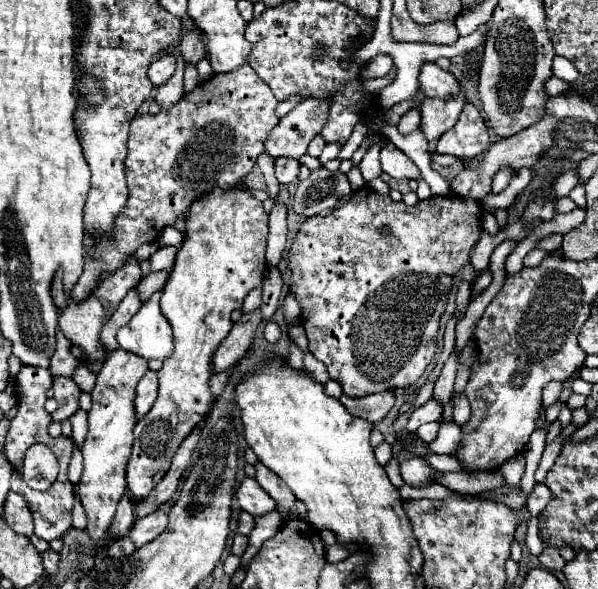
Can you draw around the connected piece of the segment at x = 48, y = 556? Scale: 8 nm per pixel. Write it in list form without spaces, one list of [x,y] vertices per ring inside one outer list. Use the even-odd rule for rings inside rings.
[[[47,549],[41,553],[41,561],[43,561],[43,569],[47,573],[55,573],[57,565],[59,565],[59,553],[55,553],[53,549]]]

